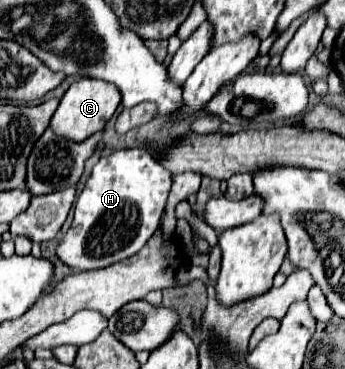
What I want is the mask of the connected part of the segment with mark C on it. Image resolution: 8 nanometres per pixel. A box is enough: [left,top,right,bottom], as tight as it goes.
[51,77,121,141]

